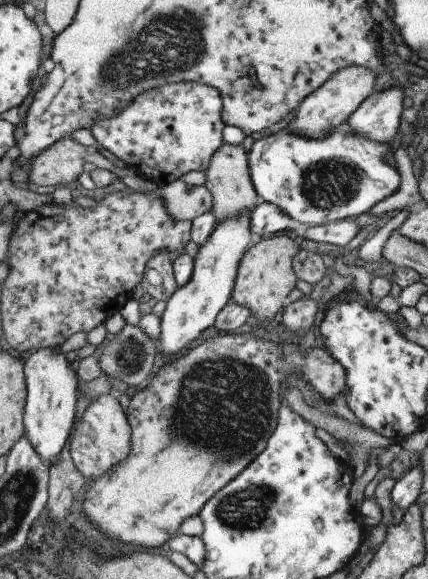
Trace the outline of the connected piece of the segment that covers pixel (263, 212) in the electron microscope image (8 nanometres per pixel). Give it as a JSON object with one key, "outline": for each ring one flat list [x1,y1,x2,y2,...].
{"outline":[[263,200,251,212,251,233,256,239,274,236,288,229,290,218,279,206]]}

